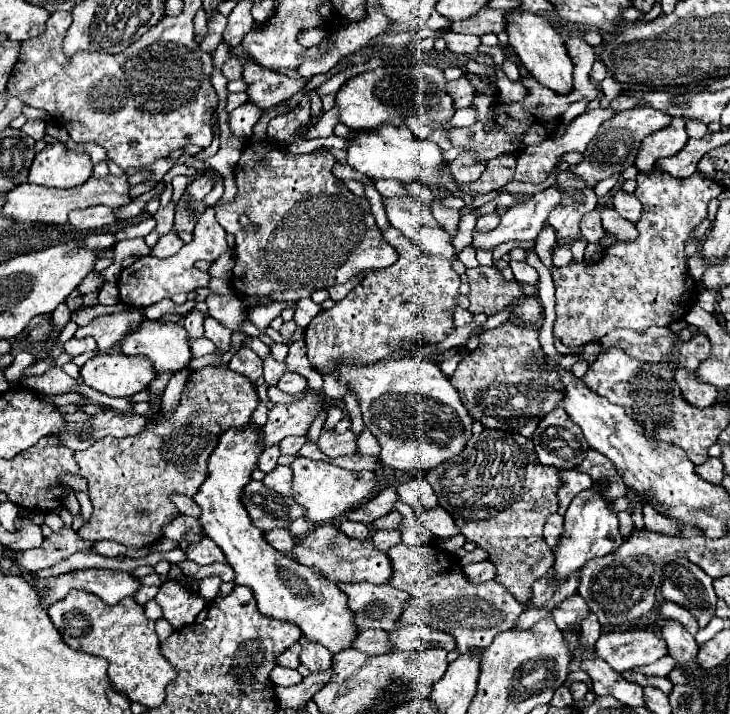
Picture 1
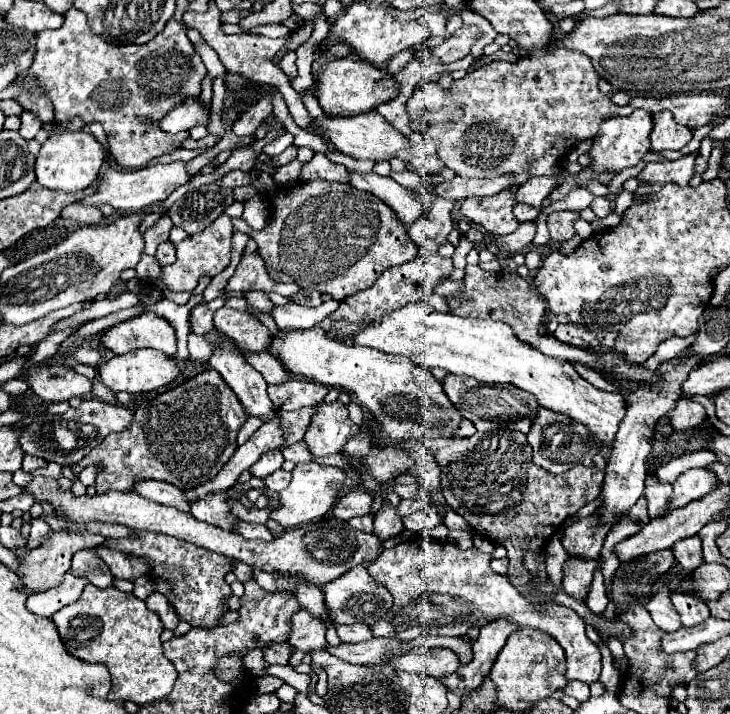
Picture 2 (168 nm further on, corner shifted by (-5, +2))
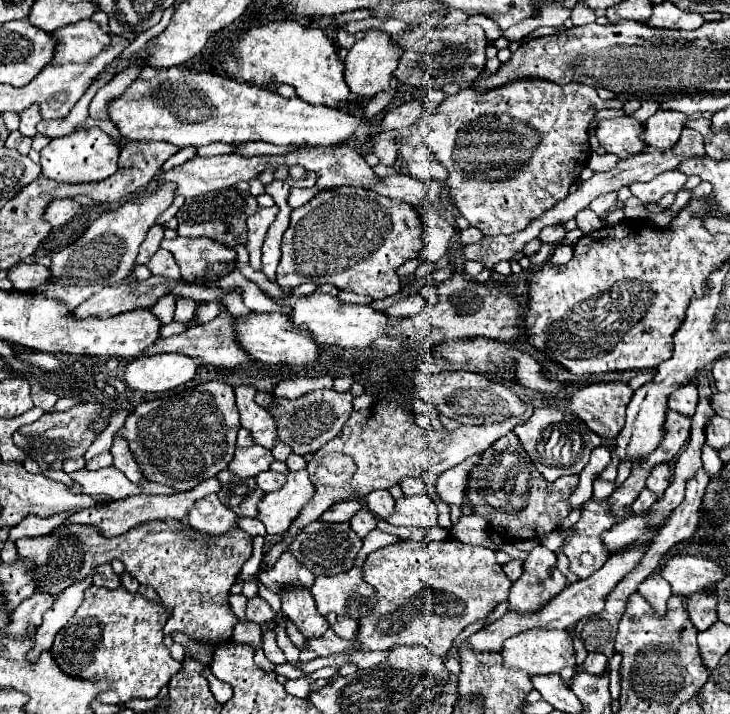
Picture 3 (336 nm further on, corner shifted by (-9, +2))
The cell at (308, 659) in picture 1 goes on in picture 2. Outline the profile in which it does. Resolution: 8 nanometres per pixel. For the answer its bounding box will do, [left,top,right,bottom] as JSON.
[289,609,327,653]

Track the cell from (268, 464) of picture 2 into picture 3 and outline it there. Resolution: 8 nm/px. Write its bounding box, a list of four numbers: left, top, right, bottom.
[229,445,273,477]

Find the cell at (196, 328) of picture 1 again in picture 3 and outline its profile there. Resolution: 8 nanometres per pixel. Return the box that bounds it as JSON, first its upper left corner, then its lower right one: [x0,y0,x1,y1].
[195,301,221,325]

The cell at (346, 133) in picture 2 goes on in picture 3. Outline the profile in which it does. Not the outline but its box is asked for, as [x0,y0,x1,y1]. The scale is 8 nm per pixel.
[107,67,369,147]

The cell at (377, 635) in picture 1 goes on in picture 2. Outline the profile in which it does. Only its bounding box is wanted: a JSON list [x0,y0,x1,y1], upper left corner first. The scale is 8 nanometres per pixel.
[337,623,373,643]

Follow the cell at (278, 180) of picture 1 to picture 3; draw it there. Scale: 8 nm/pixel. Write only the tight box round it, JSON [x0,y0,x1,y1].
[277,187,423,299]

